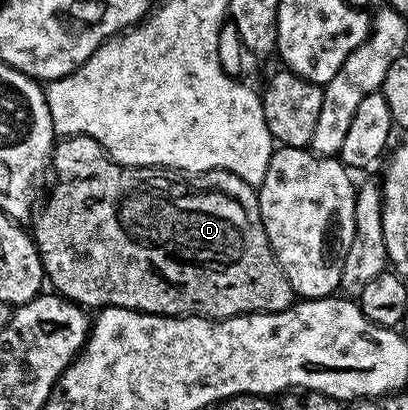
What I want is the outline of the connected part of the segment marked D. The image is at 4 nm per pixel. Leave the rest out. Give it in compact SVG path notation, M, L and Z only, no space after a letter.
M68 136L54 145L52 157L52 184L54 189L46 200L46 208L39 207L32 217L32 239L42 259L45 279L63 300L71 300L87 310L103 308L127 308L147 312L153 316L202 316L206 320L231 320L248 312L279 312L295 303L296 293L283 274L268 242L268 234L262 225L258 209L258 193L255 185L244 182L228 170L212 170L197 174L175 174L170 170L152 168L123 168L111 160L96 141L87 136Z

